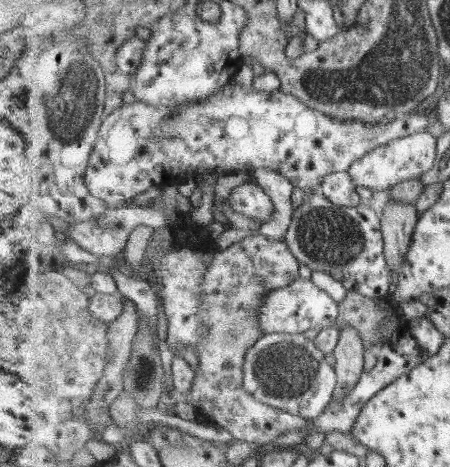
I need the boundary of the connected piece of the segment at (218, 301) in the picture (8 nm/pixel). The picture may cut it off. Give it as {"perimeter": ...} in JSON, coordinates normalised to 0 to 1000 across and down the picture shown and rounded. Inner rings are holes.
{"perimeter":[[[569,497],[478,542],[451,593],[442,677],[456,700],[438,758],[444,779],[429,833],[409,854],[469,904],[500,916],[520,940],[593,953],[638,925],[687,914],[682,906],[691,910],[682,895],[571,857],[544,831],[549,754],[587,717],[576,660],[598,625],[633,617],[667,595],[664,561],[638,518]]]}

